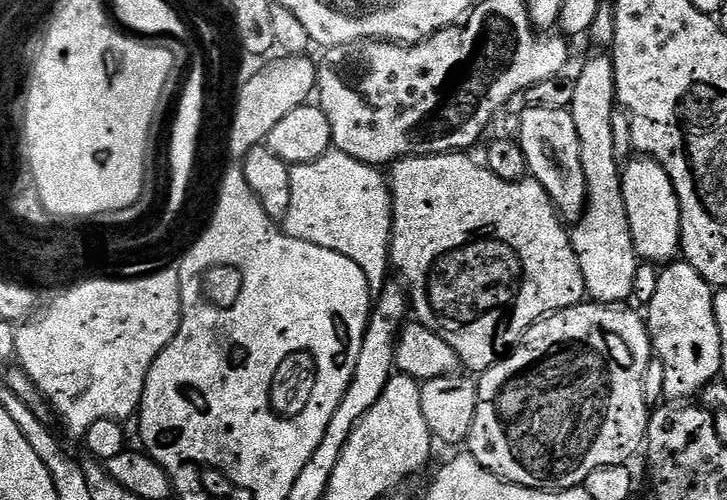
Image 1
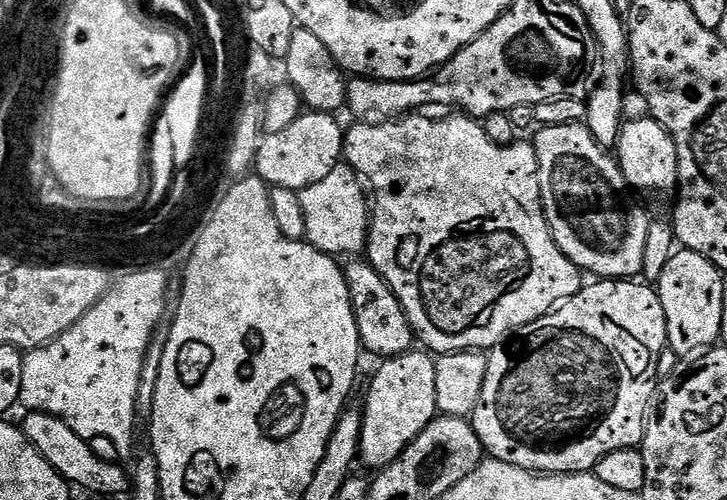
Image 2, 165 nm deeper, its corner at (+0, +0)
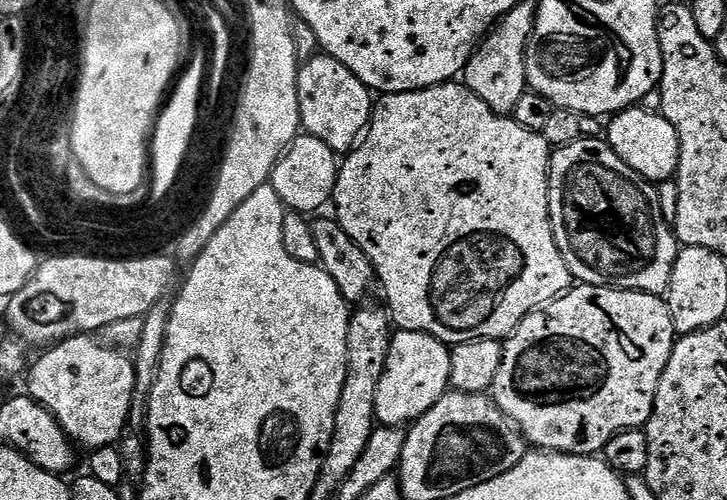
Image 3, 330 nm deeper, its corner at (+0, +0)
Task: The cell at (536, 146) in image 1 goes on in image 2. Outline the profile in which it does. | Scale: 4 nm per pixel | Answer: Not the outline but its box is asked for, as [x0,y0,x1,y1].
[534,123,650,280]

